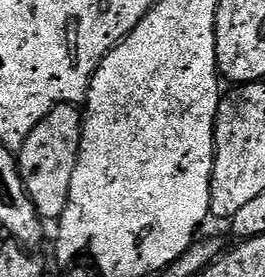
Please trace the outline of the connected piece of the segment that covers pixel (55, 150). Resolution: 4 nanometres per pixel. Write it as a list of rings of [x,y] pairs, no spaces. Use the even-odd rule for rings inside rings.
[[[66,104],[51,108],[51,112],[35,124],[31,136],[27,136],[16,155],[27,196],[42,220],[60,220],[67,208],[71,196],[71,176],[75,176],[75,164],[81,147],[82,125],[83,110],[80,105]]]

